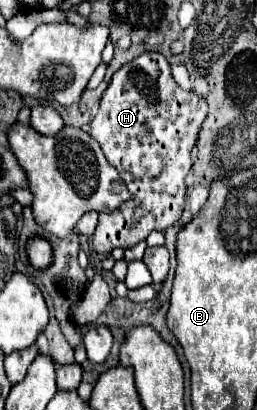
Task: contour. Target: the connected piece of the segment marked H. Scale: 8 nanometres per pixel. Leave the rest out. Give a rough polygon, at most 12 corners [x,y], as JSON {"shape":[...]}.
{"shape":[[160,52],[114,74],[90,122],[130,198],[94,250],[178,222],[208,106]]}

